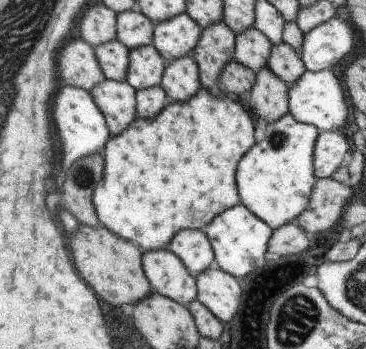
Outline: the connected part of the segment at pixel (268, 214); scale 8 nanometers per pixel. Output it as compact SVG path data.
M289 113L286 116L280 116L280 120L266 124L264 138L256 142L236 166L235 184L240 203L272 231L280 228L282 224L294 222L296 216L300 216L308 206L308 196L317 181L314 166L312 166L312 152L318 134L319 131L314 126L298 123Z

